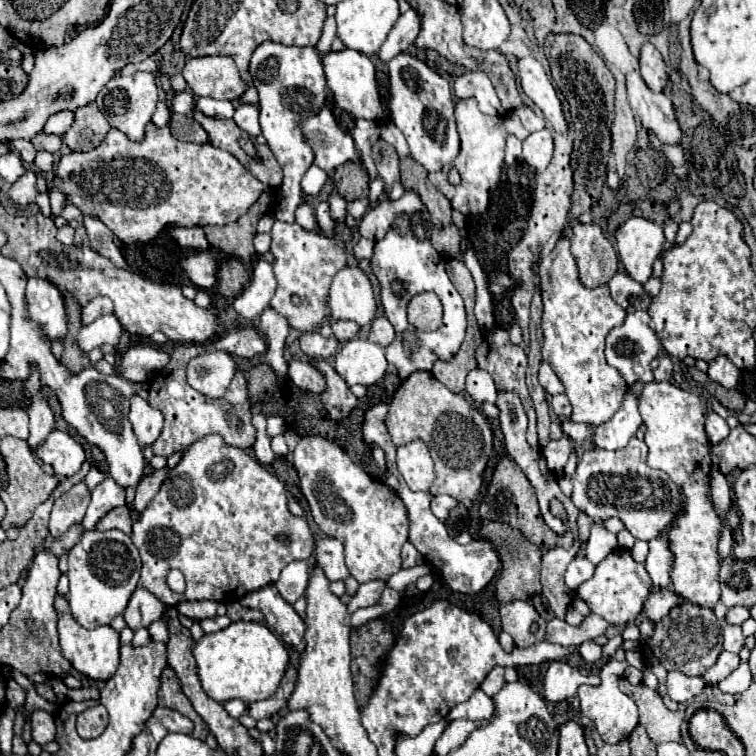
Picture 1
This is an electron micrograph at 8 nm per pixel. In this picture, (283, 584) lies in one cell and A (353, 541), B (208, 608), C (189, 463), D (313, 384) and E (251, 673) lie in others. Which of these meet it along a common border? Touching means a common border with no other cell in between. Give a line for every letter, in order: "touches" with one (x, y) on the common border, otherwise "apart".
A: apart
B: apart
C: touches (287, 564)
D: apart
E: apart

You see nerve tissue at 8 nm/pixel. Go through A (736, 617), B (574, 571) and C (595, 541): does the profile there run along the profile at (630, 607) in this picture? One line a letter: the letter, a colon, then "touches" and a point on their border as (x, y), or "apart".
A: apart
B: touches (586, 580)
C: touches (607, 555)

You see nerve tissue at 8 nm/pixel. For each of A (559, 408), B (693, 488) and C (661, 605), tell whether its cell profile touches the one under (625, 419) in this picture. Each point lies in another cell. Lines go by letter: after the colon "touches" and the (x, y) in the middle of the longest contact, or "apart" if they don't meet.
A: apart
B: touches (638, 404)
C: apart

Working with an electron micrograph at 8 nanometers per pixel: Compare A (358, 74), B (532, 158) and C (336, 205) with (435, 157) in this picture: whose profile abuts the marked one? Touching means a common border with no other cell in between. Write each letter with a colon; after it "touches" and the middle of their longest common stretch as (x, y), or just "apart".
A: touches (385, 110)
B: apart
C: apart

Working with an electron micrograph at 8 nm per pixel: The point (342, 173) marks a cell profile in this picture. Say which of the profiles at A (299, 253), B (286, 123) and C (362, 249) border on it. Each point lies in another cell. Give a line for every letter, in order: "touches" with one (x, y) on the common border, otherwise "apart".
A: apart
B: apart
C: apart

